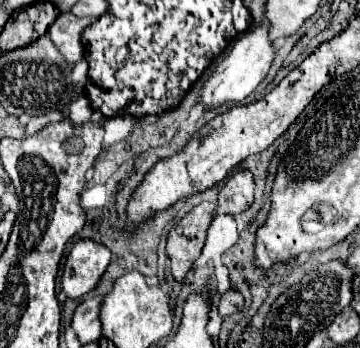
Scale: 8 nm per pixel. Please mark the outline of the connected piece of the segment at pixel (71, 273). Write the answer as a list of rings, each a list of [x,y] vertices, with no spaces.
[[[78,240],[68,254],[62,272],[62,290],[68,298],[80,298],[92,292],[106,272],[112,252],[94,240]]]

